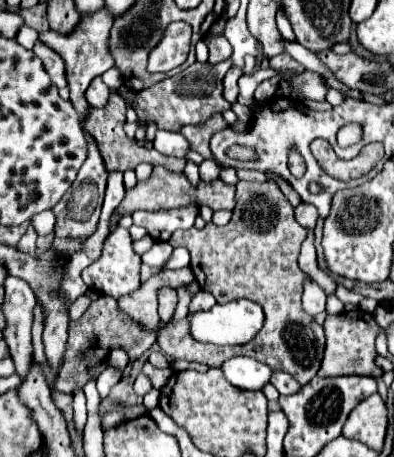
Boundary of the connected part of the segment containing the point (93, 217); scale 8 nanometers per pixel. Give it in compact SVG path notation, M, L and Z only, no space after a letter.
M86 133L86 139L88 139L88 159L80 167L78 177L72 183L70 191L52 209L54 215L56 215L54 233L60 239L88 239L98 227L98 215L100 215L100 207L102 207L102 199L104 199L108 173L106 173L106 167L102 163L102 157L100 157L100 151L96 147L96 141L88 133Z

